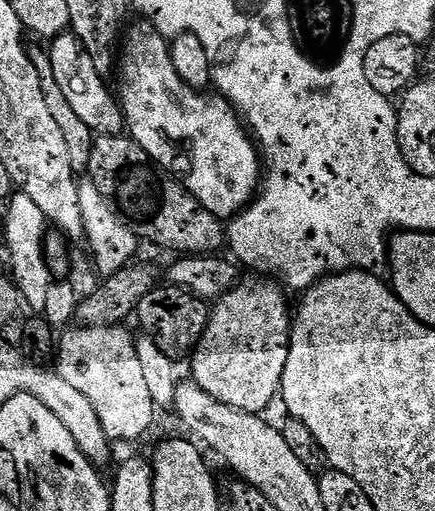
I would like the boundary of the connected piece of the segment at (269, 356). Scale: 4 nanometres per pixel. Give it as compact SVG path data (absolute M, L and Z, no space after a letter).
M244 278L242 281L236 282L235 286L214 304L205 333L189 359L189 364L191 363L190 378L197 385L201 385L201 389L205 389L205 393L209 393L209 397L217 397L217 401L221 401L225 405L233 405L233 409L250 415L266 412L266 407L274 399L276 402L283 386L285 361L289 361L289 349L291 348L293 307L287 304L286 293L288 294L288 292L274 278L265 278L269 279L245 280L246 278Z

